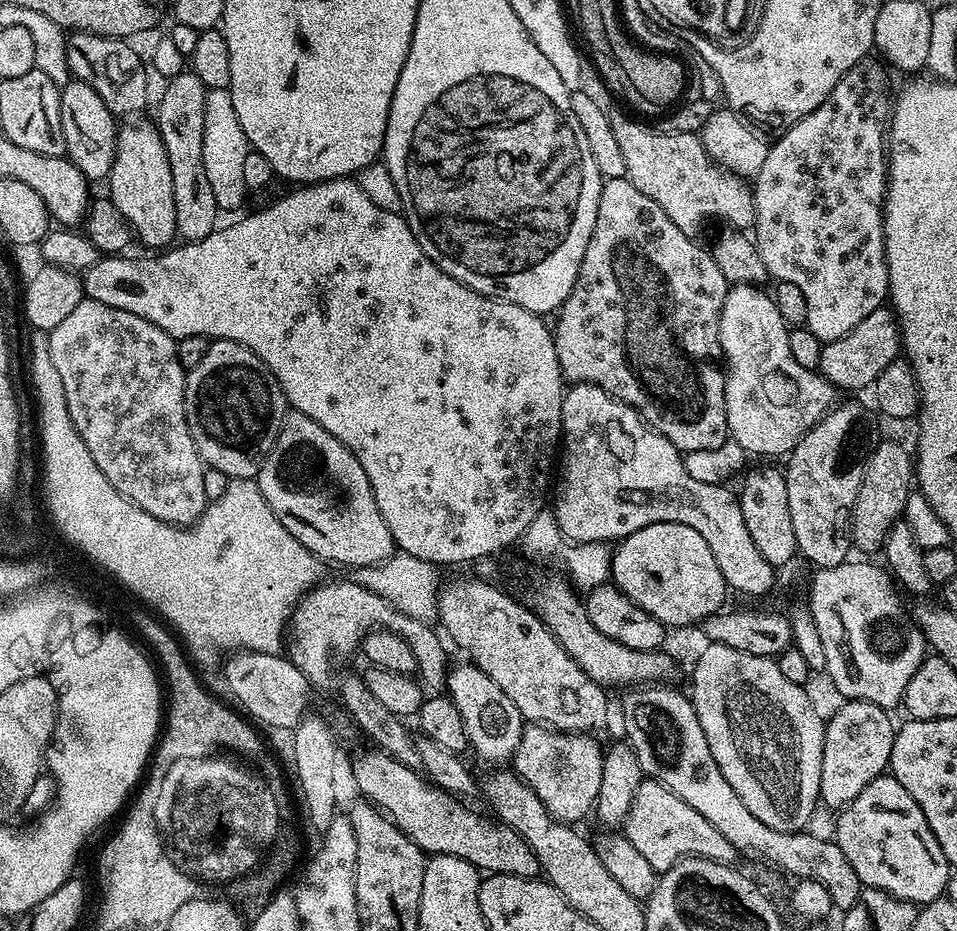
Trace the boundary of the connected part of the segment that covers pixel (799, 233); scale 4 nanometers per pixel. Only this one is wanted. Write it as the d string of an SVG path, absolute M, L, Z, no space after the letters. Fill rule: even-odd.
M869 54L859 60L840 79L838 86L834 86L834 90L826 98L826 102L822 102L822 106L818 106L818 110L806 114L806 118L783 129L777 135L780 137L777 138L776 144L774 140L774 143L769 147L766 162L762 162L762 170L758 170L754 183L751 185L752 205L756 207L754 241L757 252L761 255L762 262L765 263L768 275L773 281L790 282L794 286L798 286L798 290L802 290L802 295L806 297L806 326L814 334L814 338L818 338L822 342L837 340L850 334L850 330L854 330L854 326L858 326L858 322L862 322L862 318L866 318L866 314L874 314L874 310L878 310L889 299L888 264L884 253L884 195L888 189L886 137L890 127L894 100L890 92L888 96L887 71L889 72L889 69L875 55Z

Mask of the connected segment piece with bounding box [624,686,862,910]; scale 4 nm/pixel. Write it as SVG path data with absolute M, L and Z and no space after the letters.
M640 686L635 690L625 691L628 693L624 696L624 732L628 735L625 736L627 744L638 758L641 773L647 779L657 780L659 784L666 786L666 790L678 794L678 798L682 798L686 806L694 806L694 810L698 810L698 814L702 814L702 818L706 818L710 826L714 826L714 830L718 830L718 834L726 838L726 842L735 846L737 853L744 855L745 852L748 856L757 856L758 859L789 872L796 880L822 882L822 886L826 886L830 894L833 909L853 908L860 899L862 885L854 874L854 866L846 862L846 854L840 852L835 839L823 840L820 836L811 836L811 831L808 830L779 832L758 822L758 818L754 818L754 814L746 810L742 798L738 798L734 790L730 790L730 782L722 778L722 770L718 770L718 762L714 762L714 754L710 754L710 746L706 746L706 734L702 734L702 726L698 726L698 714L691 699L685 693L683 696L678 689L668 687L672 686Z

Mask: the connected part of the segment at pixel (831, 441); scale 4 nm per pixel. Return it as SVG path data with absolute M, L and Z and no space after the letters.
M856 400L837 403L829 408L827 414L816 423L794 446L794 450L786 457L788 468L783 469L786 478L786 494L790 498L790 523L794 525L796 551L805 556L813 565L813 569L834 568L849 559L850 521L852 507L858 498L858 490L864 477L864 463L876 449L878 435L868 412Z

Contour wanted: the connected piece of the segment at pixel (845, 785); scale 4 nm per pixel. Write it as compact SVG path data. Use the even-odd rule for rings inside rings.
M849 700L827 717L824 726L824 753L819 803L843 810L874 778L885 775L890 765L896 728L887 711L865 700Z

